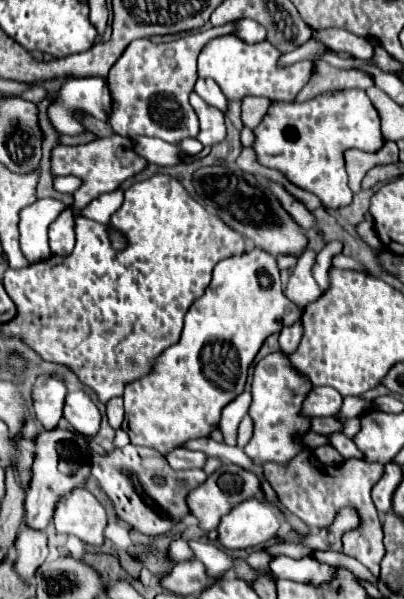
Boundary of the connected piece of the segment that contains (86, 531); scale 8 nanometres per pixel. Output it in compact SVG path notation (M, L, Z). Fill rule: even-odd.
M74 488L58 502L52 522L58 534L74 534L86 544L102 546L108 514L86 488Z

